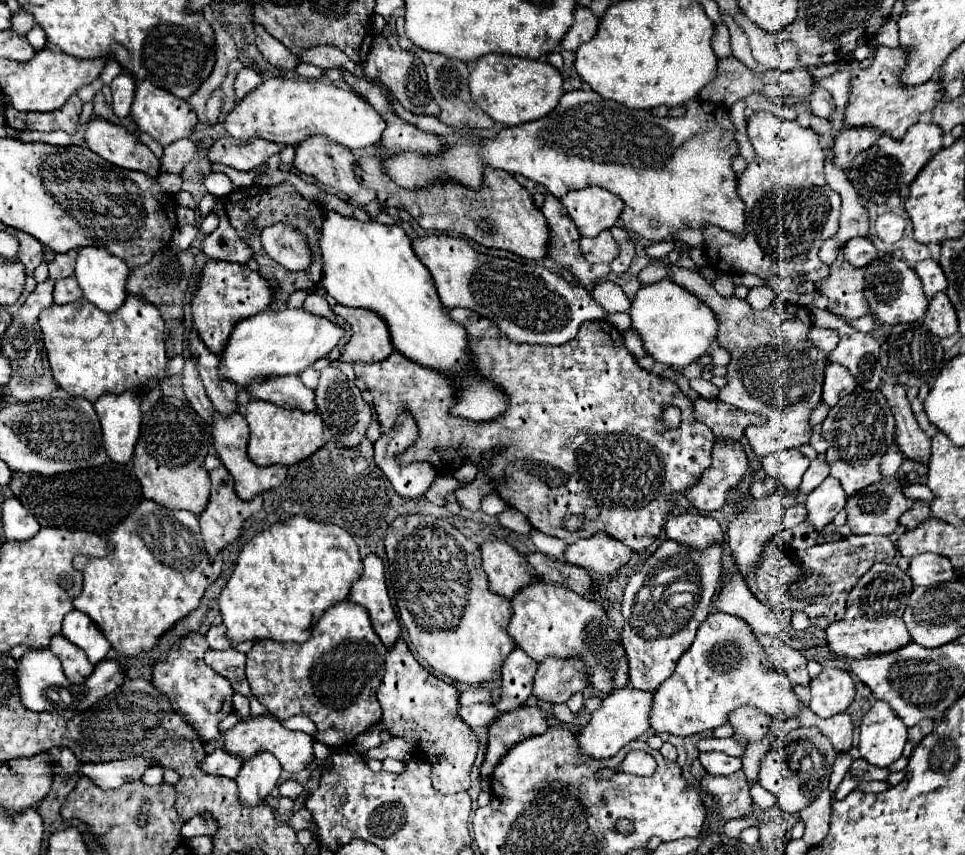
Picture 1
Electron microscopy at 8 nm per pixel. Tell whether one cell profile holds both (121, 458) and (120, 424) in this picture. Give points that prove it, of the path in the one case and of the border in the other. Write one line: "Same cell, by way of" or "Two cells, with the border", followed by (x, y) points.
Same cell, by way of (113, 445)

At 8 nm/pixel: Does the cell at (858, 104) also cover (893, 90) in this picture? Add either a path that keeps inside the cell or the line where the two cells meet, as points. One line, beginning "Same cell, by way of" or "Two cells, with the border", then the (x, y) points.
Same cell, by way of (876, 103)

